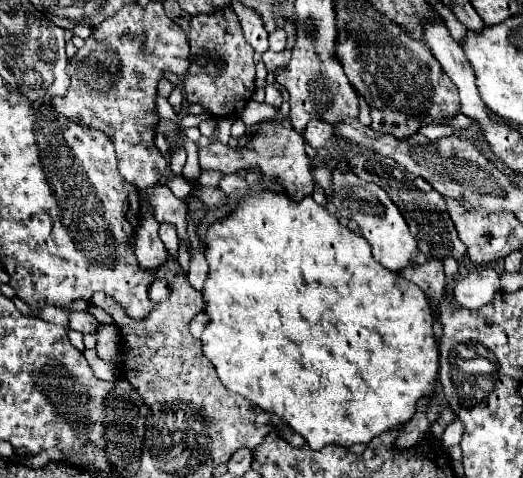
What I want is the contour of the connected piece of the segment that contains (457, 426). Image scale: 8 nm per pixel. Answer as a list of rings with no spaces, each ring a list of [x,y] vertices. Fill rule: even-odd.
[[[458,418],[444,430],[444,436],[442,436],[442,444],[444,446],[454,446],[462,440],[462,434],[464,434],[464,426],[462,422],[458,422]]]

